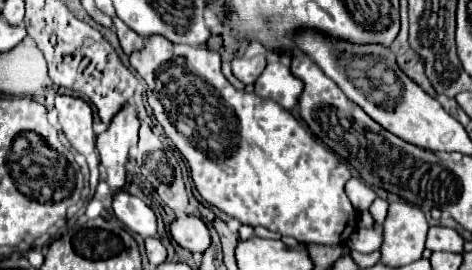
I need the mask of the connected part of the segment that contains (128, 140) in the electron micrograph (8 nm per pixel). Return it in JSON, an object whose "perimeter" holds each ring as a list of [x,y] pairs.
{"perimeter":[[[130,104],[126,110],[122,110],[122,114],[114,116],[114,122],[110,122],[108,130],[96,140],[96,150],[100,154],[100,162],[106,168],[106,182],[110,184],[112,192],[124,188],[128,150],[137,144],[138,130],[138,116]]]}

